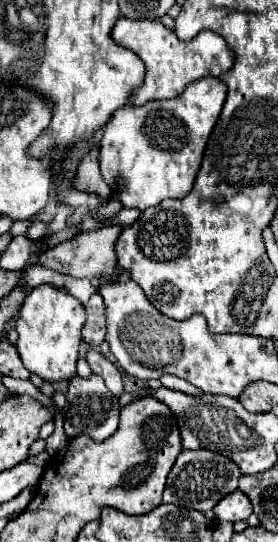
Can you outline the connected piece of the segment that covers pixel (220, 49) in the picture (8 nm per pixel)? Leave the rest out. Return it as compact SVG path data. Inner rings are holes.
M119 17L111 37L117 45L127 47L139 55L147 67L145 81L137 89L137 95L131 99L135 105L143 105L151 99L173 99L185 89L187 83L207 75L219 77L233 65L231 49L227 49L223 37L213 31L199 31L191 41L181 41L173 31L163 27L161 21L133 21Z

